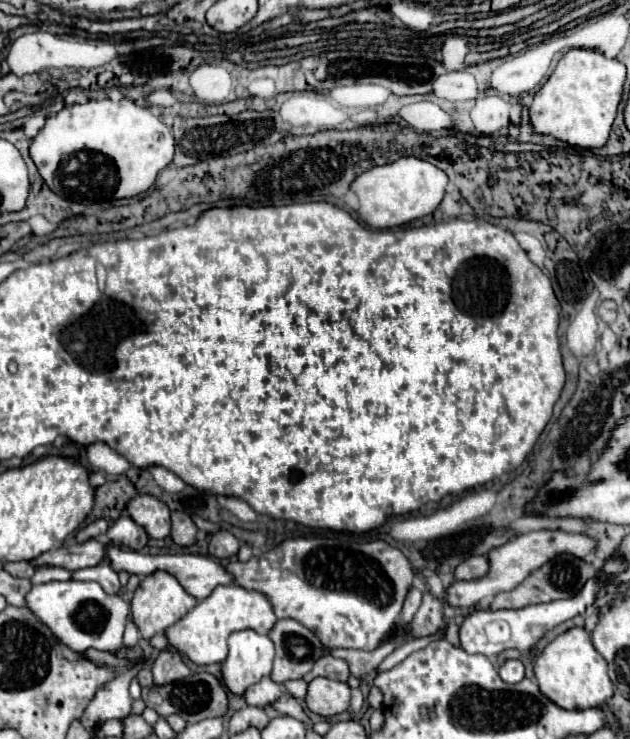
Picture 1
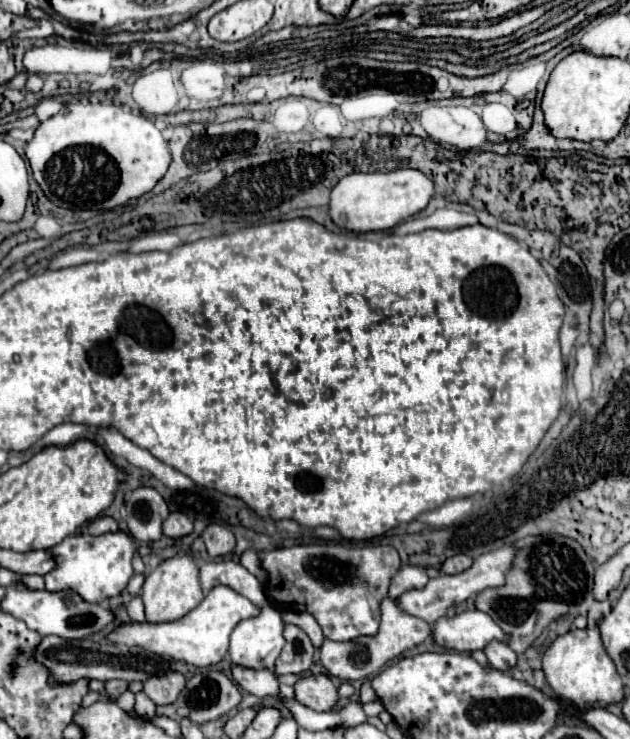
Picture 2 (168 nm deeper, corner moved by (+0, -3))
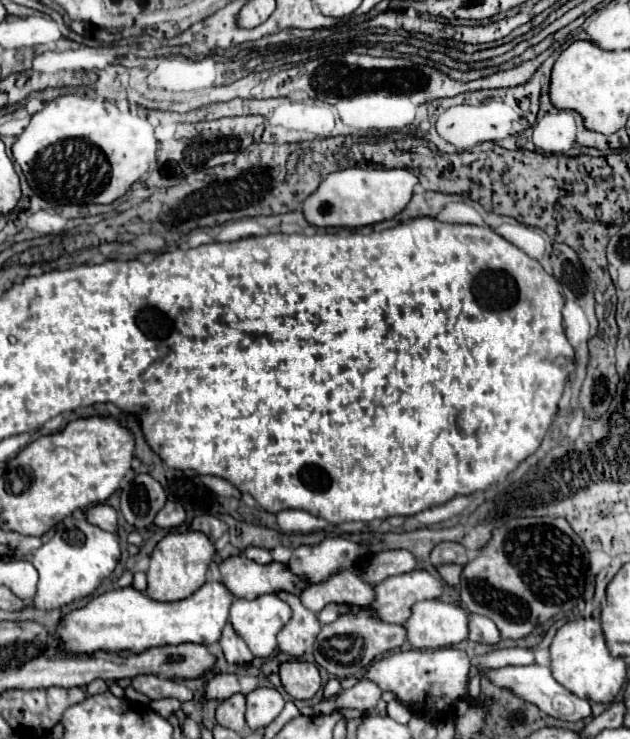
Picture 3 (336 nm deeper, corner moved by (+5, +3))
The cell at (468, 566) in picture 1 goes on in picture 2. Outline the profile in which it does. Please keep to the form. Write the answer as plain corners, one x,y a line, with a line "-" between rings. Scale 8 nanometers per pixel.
455,555
455,557
449,557
449,559
443,563
441,571
443,571
445,575
455,575
455,573
459,573
459,571
467,571
467,567
471,567
471,563
473,563
471,557
467,557
467,555

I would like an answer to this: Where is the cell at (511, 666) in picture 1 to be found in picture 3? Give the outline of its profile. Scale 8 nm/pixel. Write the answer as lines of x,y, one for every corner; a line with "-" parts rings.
470,613
470,633
468,633
468,639
492,645
492,643
500,641
500,633
498,633
498,627
488,617

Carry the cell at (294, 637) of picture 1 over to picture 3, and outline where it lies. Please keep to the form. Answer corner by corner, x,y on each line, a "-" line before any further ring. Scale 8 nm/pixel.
290,593
278,595
292,607
292,619
278,631
278,647
292,657
300,657
312,649
322,625
318,615
302,605
300,597

